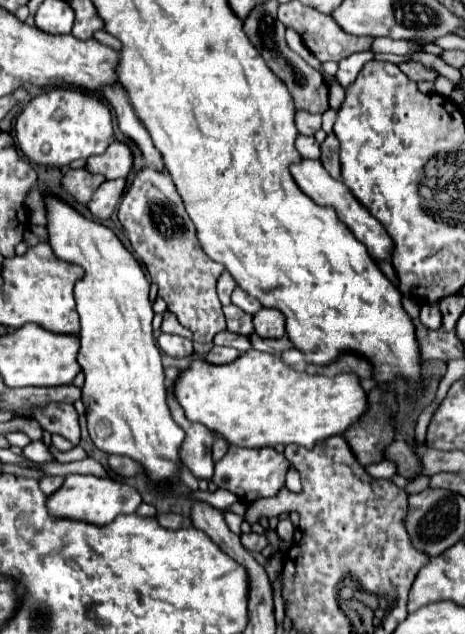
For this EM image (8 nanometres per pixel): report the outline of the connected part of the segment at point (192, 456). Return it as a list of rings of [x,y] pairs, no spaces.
[[[172,385],[168,387],[168,407],[170,407],[170,413],[172,413],[172,419],[184,429],[186,433],[186,439],[184,439],[184,447],[182,447],[182,463],[190,469],[190,473],[196,477],[196,479],[206,479],[210,481],[212,479],[212,473],[214,473],[214,463],[212,463],[212,455],[210,455],[210,449],[212,449],[212,443],[216,439],[216,435],[212,435],[212,431],[208,431],[204,425],[196,425],[196,423],[190,423],[184,413],[180,411],[180,405],[176,403],[174,395],[172,395]]]

